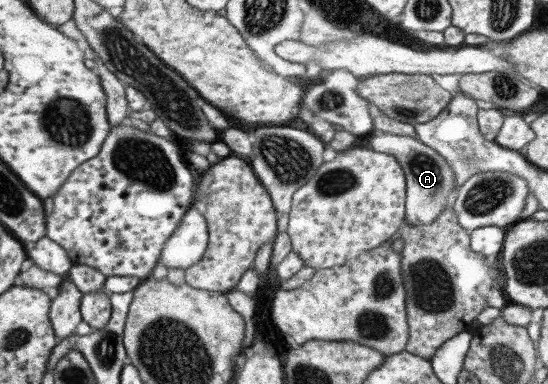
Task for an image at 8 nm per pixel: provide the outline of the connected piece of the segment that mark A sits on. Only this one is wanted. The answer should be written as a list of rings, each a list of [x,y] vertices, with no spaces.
[[[373,130],[367,134],[367,148],[393,156],[405,178],[404,222],[411,227],[423,227],[435,220],[444,208],[451,205],[447,197],[455,189],[453,172],[447,162],[426,144],[411,136],[397,136]]]

